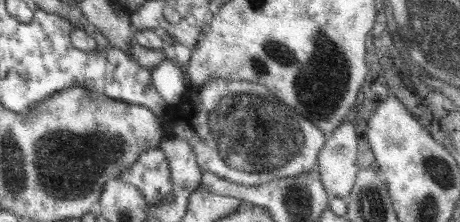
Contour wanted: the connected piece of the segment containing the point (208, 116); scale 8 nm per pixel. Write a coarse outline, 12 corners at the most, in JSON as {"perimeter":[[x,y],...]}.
{"perimeter":[[190,80],[160,120],[201,173],[259,186],[327,139],[247,80]]}

